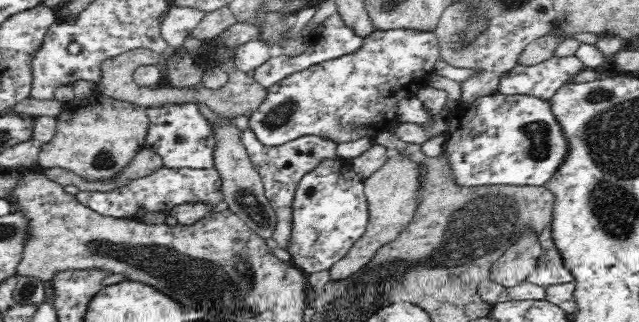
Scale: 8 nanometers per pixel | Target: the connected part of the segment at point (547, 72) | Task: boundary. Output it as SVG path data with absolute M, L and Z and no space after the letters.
M575 54L567 57L554 56L529 66L516 64L501 78L497 91L504 95L528 95L549 100L558 89L571 83L585 69Z

